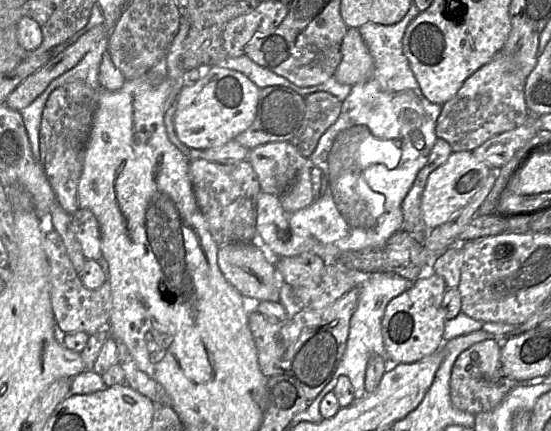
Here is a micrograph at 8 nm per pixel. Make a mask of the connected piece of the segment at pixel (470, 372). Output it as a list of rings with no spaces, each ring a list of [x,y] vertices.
[[[483,340],[464,350],[455,361],[450,381],[451,401],[459,410],[477,415],[496,408],[517,383],[503,372],[501,342]]]

